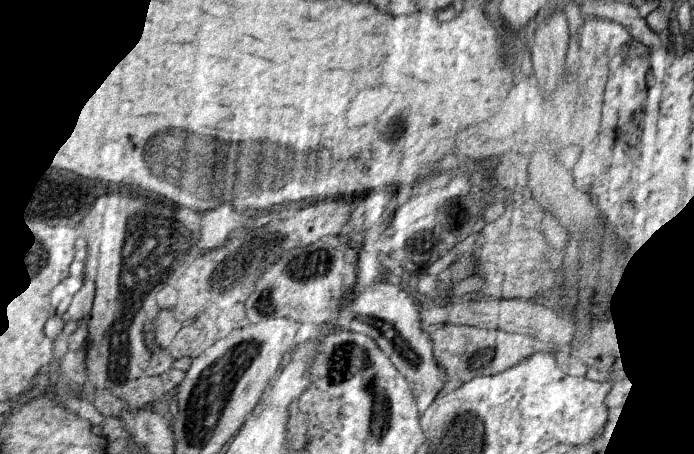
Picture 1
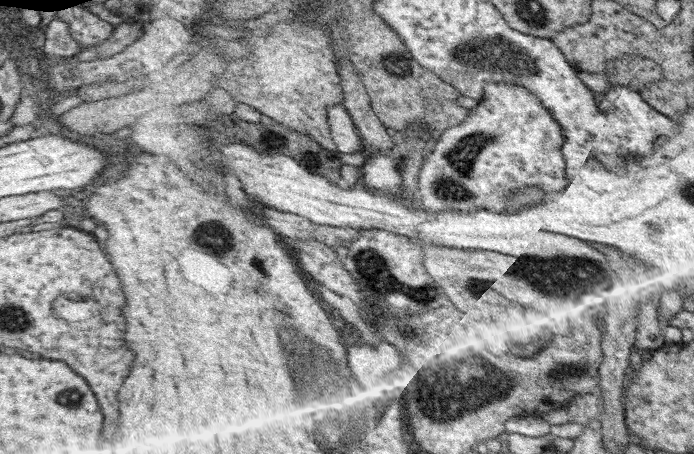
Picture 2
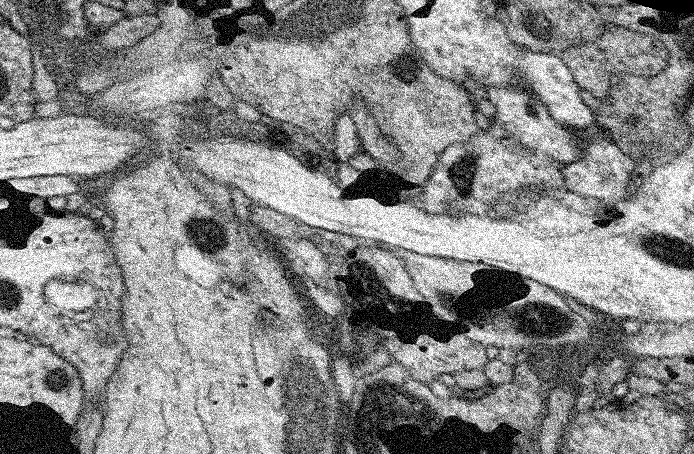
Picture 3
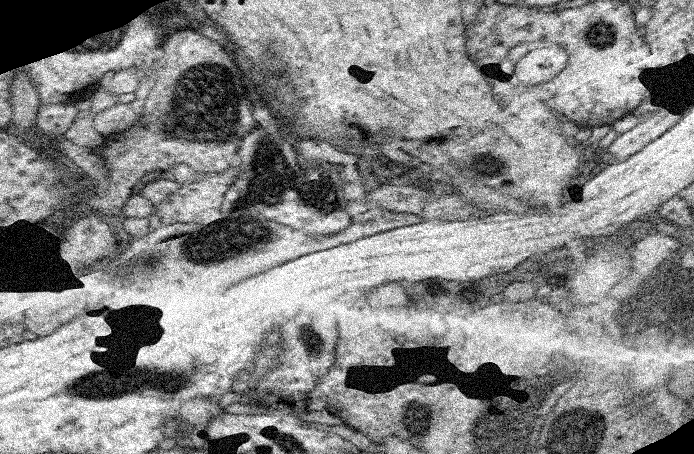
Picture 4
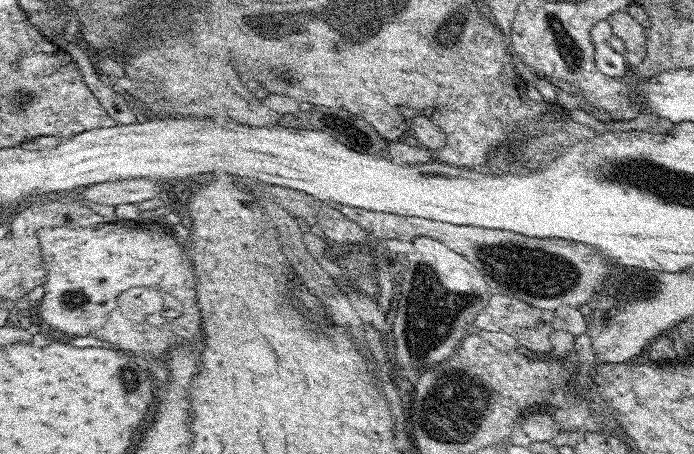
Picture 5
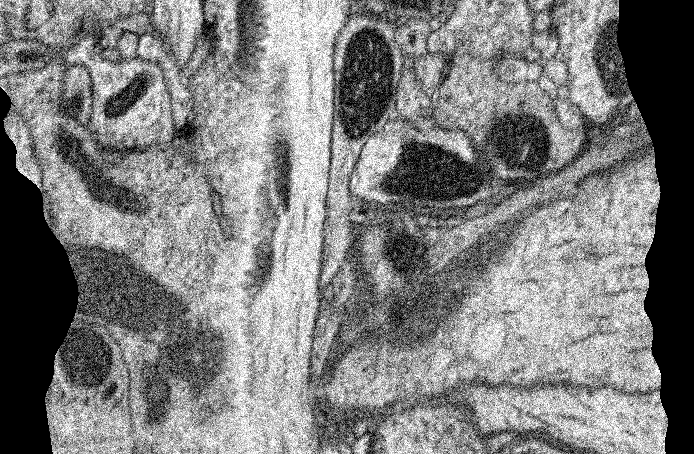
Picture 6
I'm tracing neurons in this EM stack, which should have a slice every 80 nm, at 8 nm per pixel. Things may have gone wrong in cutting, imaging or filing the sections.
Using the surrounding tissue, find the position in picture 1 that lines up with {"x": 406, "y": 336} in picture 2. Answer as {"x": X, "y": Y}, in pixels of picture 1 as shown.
{"x": 231, "y": 264}

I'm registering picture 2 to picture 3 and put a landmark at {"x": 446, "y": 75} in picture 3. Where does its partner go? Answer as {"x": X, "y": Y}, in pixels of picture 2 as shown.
{"x": 435, "y": 62}

